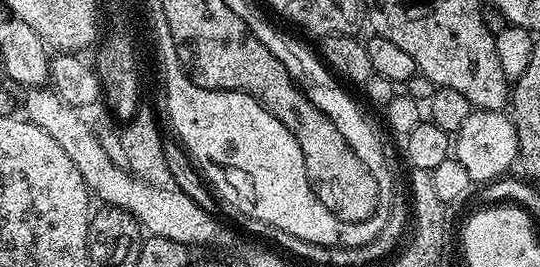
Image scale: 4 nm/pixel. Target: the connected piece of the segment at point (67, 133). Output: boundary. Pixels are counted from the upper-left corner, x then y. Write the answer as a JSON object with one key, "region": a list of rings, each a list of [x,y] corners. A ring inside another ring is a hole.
{"region":[[[30,87],[24,92],[22,111],[25,118],[34,125],[39,125],[45,132],[56,139],[56,143],[68,154],[72,163],[84,178],[84,183],[91,194],[105,206],[119,207],[133,214],[141,226],[150,235],[166,237],[168,240],[182,243],[189,247],[196,245],[216,245],[226,247],[233,243],[231,233],[224,229],[211,212],[203,210],[190,197],[175,188],[160,189],[140,182],[126,170],[120,169],[104,152],[104,147],[95,138],[91,138],[89,110],[92,106],[72,106],[62,101],[54,90],[48,87]]]}

